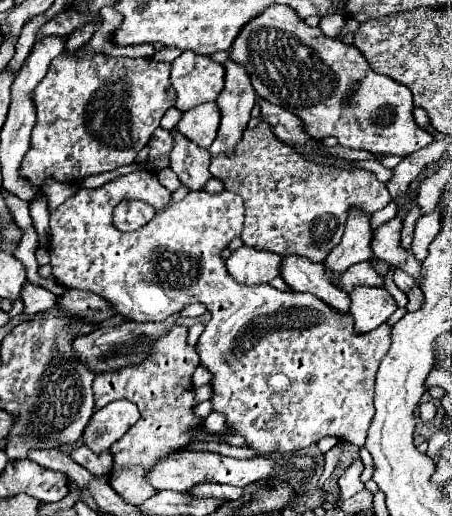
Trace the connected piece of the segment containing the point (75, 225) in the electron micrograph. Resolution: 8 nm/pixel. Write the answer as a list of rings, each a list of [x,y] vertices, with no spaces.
[[[135,171],[135,173],[127,173],[121,177],[115,177],[113,181],[97,187],[97,189],[79,189],[73,197],[69,197],[67,201],[63,201],[53,213],[51,213],[51,243],[49,243],[49,255],[51,255],[51,269],[53,269],[53,277],[67,285],[69,289],[85,289],[85,291],[93,291],[103,295],[107,301],[111,301],[111,305],[115,307],[117,313],[121,313],[125,319],[131,321],[165,321],[169,315],[175,313],[175,309],[183,309],[189,303],[203,303],[207,307],[207,311],[211,313],[211,320],[206,325],[205,330],[201,334],[196,344],[196,351],[201,357],[201,365],[207,367],[213,373],[213,409],[223,413],[227,417],[229,427],[233,429],[233,433],[243,435],[249,441],[249,447],[259,451],[261,455],[269,455],[269,453],[293,453],[293,451],[301,451],[307,449],[309,445],[317,443],[321,437],[325,435],[335,435],[341,437],[345,435],[349,443],[363,447],[365,445],[365,435],[369,429],[369,423],[373,419],[373,385],[375,385],[375,373],[377,367],[381,363],[381,359],[385,357],[385,353],[389,351],[391,345],[391,327],[389,325],[381,325],[379,331],[371,331],[365,335],[355,335],[353,333],[353,317],[349,313],[337,313],[333,311],[329,305],[325,305],[323,301],[315,299],[309,293],[297,293],[297,291],[277,291],[271,285],[237,285],[237,281],[233,277],[229,277],[225,261],[219,257],[221,249],[225,249],[229,245],[229,241],[237,235],[241,235],[241,227],[243,227],[243,199],[237,193],[207,193],[207,191],[195,191],[195,193],[187,193],[183,201],[175,203],[173,207],[167,209],[157,209],[155,217],[139,231],[131,231],[131,233],[121,233],[113,227],[111,215],[113,215],[113,207],[117,203],[121,203],[123,199],[141,199],[149,205],[167,205],[167,201],[171,199],[171,191],[167,191],[155,177],[155,173],[151,171]]]

